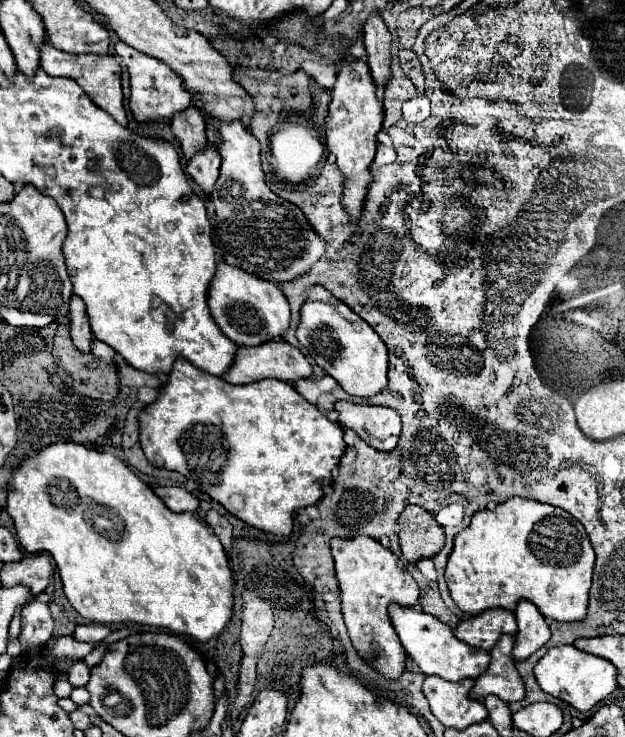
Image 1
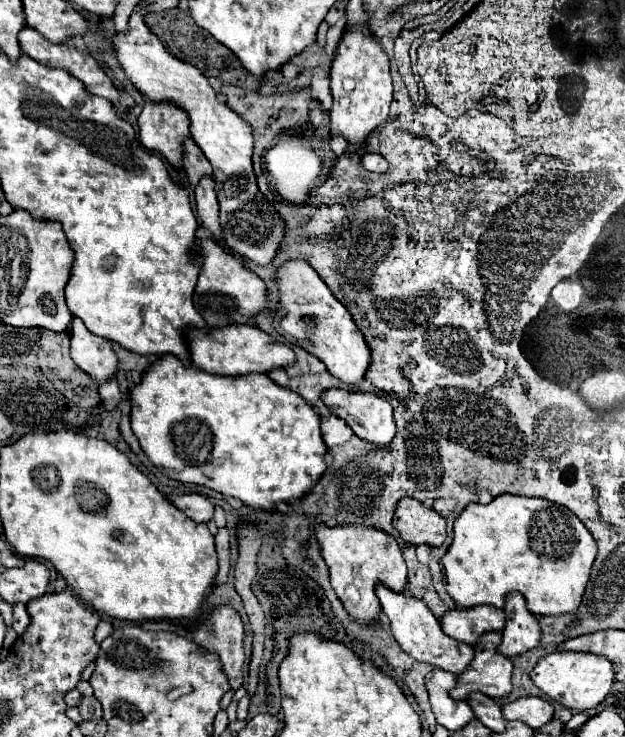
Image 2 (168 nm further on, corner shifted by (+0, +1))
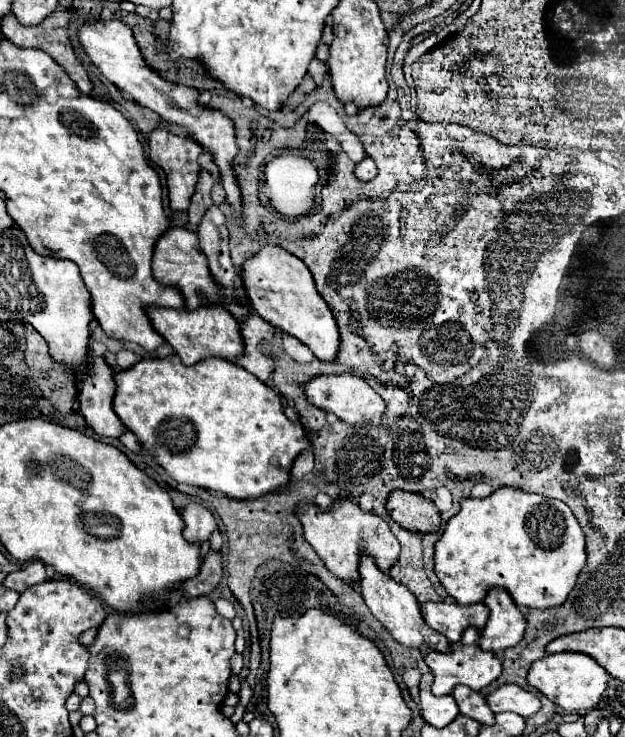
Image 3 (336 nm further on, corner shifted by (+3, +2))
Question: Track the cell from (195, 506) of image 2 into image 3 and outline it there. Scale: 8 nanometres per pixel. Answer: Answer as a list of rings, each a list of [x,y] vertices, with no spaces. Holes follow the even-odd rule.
[[[201,503],[187,505],[181,511],[181,515],[183,515],[183,521],[185,521],[183,533],[185,533],[187,541],[203,543],[205,539],[209,539],[209,535],[217,527],[217,521],[215,521],[213,513],[205,505],[201,505]]]

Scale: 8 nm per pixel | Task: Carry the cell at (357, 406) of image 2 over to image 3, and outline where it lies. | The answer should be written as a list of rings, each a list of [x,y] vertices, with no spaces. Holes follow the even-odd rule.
[[[321,375],[321,377],[315,377],[311,379],[305,387],[305,395],[307,399],[327,411],[327,413],[335,413],[341,421],[349,423],[349,425],[373,425],[373,427],[379,427],[381,425],[381,419],[385,415],[385,401],[369,387],[367,381],[355,377],[355,375]]]

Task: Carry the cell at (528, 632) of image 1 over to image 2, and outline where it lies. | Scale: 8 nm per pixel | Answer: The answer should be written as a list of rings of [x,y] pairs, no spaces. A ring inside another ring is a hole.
[[[512,592],[506,596],[504,614],[508,620],[502,630],[502,642],[496,648],[496,650],[500,650],[500,654],[512,658],[512,656],[518,656],[526,650],[534,648],[540,642],[538,620],[526,608],[526,602],[520,592]]]

